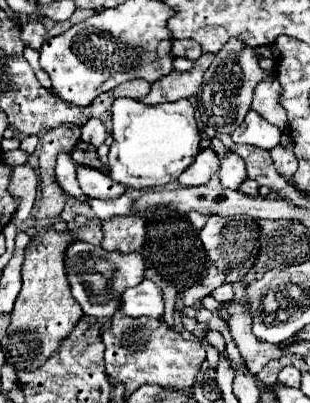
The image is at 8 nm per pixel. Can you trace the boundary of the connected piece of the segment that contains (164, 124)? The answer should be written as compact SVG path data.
M114 99L112 103L114 143L108 153L108 175L114 183L132 189L162 187L178 179L198 153L198 125L188 99L172 103L144 105L134 99Z

